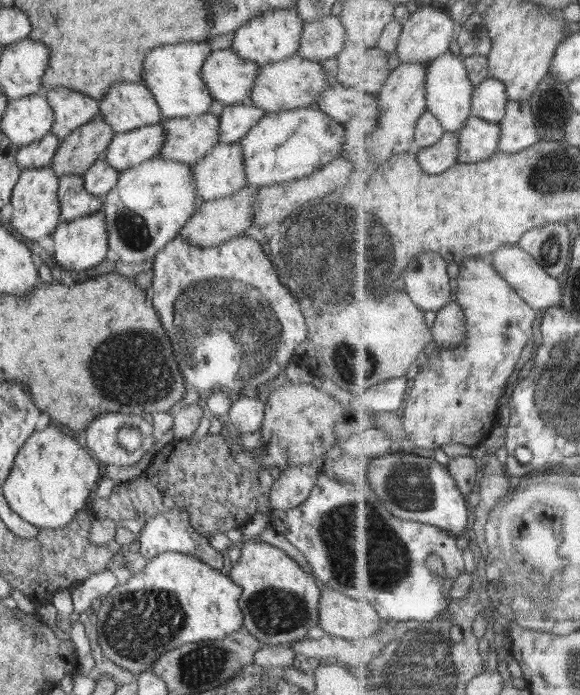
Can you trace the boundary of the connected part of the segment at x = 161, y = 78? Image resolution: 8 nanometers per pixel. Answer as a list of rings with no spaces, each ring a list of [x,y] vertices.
[[[208,41],[176,43],[174,46],[154,48],[144,60],[141,81],[154,96],[161,115],[166,118],[184,118],[208,113],[214,98],[202,83],[202,63],[212,52]]]

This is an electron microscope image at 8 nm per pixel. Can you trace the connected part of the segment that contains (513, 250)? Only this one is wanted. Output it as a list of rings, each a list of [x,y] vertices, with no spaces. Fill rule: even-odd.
[[[506,244],[497,250],[491,257],[492,262],[498,267],[504,278],[508,279],[518,292],[538,310],[546,310],[564,302],[564,286],[562,280],[552,276],[540,261],[520,244]]]

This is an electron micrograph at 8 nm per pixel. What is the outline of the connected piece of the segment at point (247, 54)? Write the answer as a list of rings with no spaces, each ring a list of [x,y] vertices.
[[[296,8],[273,9],[266,13],[260,13],[252,17],[244,26],[235,31],[235,37],[231,45],[231,50],[244,60],[256,62],[259,67],[268,63],[274,63],[298,52],[300,46],[300,35],[304,30],[304,21],[297,14]]]

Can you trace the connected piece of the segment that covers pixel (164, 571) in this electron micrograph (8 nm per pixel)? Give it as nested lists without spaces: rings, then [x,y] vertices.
[[[165,552],[157,554],[155,558],[152,558],[148,565],[142,572],[138,574],[133,574],[133,576],[123,584],[116,585],[105,597],[101,597],[99,602],[96,604],[94,610],[97,613],[97,622],[96,630],[98,636],[98,644],[102,650],[102,654],[114,664],[118,664],[120,668],[126,668],[132,672],[135,676],[138,676],[144,671],[148,671],[150,666],[166,654],[170,650],[176,650],[184,644],[190,644],[200,641],[209,641],[209,640],[222,640],[232,634],[242,626],[244,622],[244,614],[238,606],[238,598],[242,594],[242,588],[238,586],[234,581],[232,581],[229,576],[222,574],[220,571],[216,571],[214,568],[211,568],[209,565],[206,565],[204,562],[201,562],[198,558],[194,558],[187,554],[182,554],[178,552]]]

